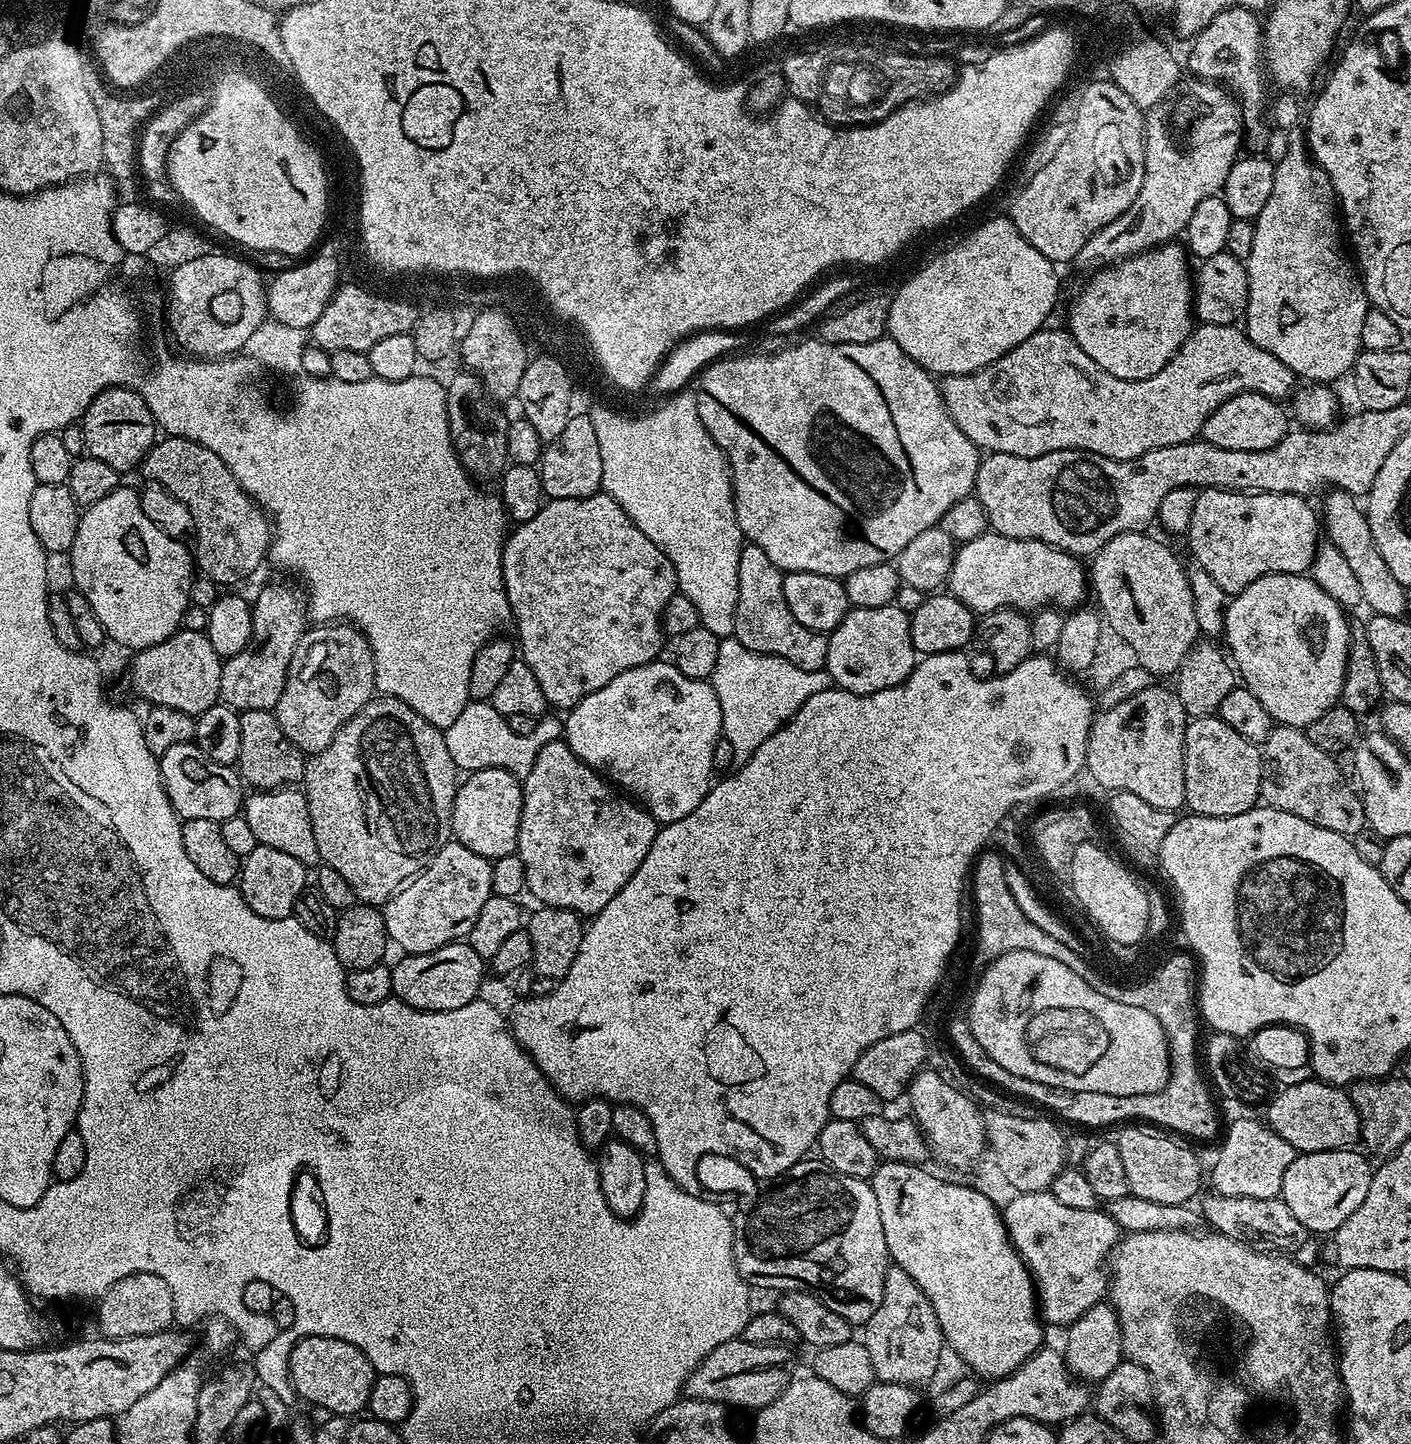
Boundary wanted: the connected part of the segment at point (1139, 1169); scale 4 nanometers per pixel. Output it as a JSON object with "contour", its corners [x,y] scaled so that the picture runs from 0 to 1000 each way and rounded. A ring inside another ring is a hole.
{"contour":[[[797,780],[793,782],[793,784],[794,787],[790,787],[790,792],[792,799],[795,799],[795,810],[798,810],[800,826],[814,832],[841,834],[844,832],[844,828],[847,829],[851,825],[850,824],[850,803],[841,793],[836,792],[839,791],[834,789],[833,786],[825,783],[816,783],[811,780]]]}

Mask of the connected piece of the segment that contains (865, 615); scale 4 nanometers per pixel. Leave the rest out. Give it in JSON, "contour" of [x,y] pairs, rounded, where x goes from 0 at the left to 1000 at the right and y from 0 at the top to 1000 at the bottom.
{"contour":[[[634,417],[628,420],[619,421],[602,420],[601,425],[594,431],[590,438],[586,438],[587,449],[584,463],[590,468],[590,473],[593,476],[599,476],[605,481],[619,481],[622,478],[631,478],[636,475],[645,467],[651,459],[651,452],[645,445],[644,425],[639,422]]]}

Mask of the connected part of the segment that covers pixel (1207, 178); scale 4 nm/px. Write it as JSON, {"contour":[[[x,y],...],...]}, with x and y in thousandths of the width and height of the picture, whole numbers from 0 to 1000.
{"contour":[[[850,54],[837,55],[829,66],[813,75],[811,81],[811,123],[807,137],[764,173],[762,185],[779,187],[833,167],[849,140],[867,134],[869,120],[880,105],[880,75],[873,64]]]}

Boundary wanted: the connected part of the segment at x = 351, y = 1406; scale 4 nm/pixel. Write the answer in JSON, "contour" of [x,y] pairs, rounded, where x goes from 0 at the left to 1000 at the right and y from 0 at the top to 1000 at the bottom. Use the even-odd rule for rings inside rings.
{"contour":[[[214,925],[207,932],[204,944],[206,963],[210,963],[218,974],[230,975],[236,981],[252,981],[257,979],[261,974],[262,963],[267,952],[259,938],[257,938],[257,935],[254,935],[254,932],[248,929],[242,929],[233,925]]]}

